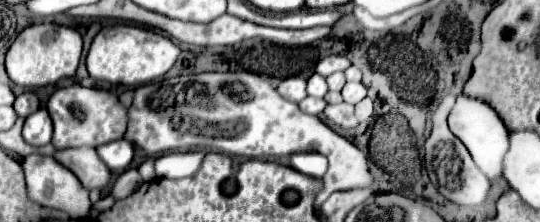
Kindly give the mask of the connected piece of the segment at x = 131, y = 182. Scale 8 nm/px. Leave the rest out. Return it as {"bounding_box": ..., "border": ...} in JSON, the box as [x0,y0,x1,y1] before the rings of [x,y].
{"bounding_box":[110,170,142,200],"border":[[[126,170],[116,178],[116,182],[110,190],[110,196],[116,200],[122,200],[122,198],[130,196],[140,184],[142,184],[142,178],[140,178],[138,170]]]}

